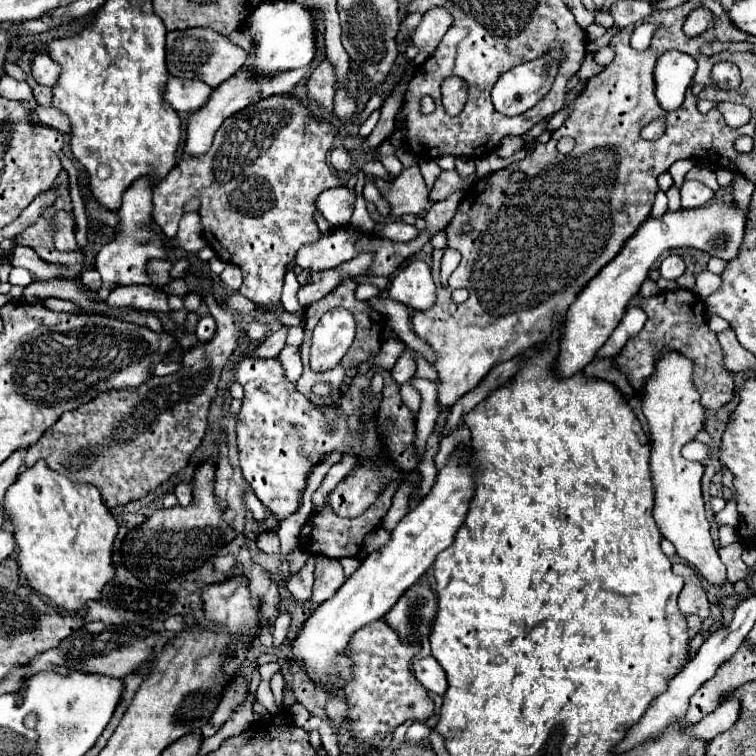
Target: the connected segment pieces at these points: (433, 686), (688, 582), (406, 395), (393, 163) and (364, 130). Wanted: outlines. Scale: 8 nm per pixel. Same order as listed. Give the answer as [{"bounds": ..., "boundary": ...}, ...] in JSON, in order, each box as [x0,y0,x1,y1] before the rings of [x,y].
[{"bounds":[415,657,447,695],"boundary":[[[425,657],[421,661],[415,663],[415,677],[419,679],[419,683],[435,693],[435,695],[445,695],[447,691],[447,675],[443,671],[443,667],[439,665],[439,661],[435,661],[435,657]]]},{"bounds":[673,563,709,619],"boundary":[[[683,563],[673,565],[673,573],[681,575],[685,579],[685,587],[679,595],[681,613],[683,615],[695,613],[701,619],[707,619],[709,617],[709,601],[707,601],[707,595],[703,591],[703,585],[701,585],[697,573],[689,565],[683,565]]]},{"bounds":[401,383,421,415],"boundary":[[[403,383],[401,385],[401,399],[413,411],[413,415],[417,415],[419,405],[421,405],[421,395],[417,393],[417,389],[411,387],[411,383]]]},{"bounds":[379,143,403,177],"boundary":[[[383,143],[379,147],[379,161],[385,165],[387,171],[393,173],[393,177],[397,177],[403,171],[403,165],[395,153],[397,153],[397,149],[393,149],[389,143]]]},{"bounds":[359,109,380,138],"boundary":[[[380,109],[375,110],[366,121],[363,122],[363,124],[360,126],[359,134],[361,137],[366,138],[368,137],[373,129],[375,128],[375,125],[377,124],[380,117]]]}]

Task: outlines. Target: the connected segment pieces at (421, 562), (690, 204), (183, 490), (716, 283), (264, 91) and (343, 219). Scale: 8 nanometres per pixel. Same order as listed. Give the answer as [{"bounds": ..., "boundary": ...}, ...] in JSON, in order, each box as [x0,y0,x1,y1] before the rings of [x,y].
[{"bounds":[291,447,473,693],"boundary":[[[469,447],[465,453],[451,453],[447,459],[447,465],[437,473],[437,481],[433,485],[433,489],[429,491],[429,495],[425,495],[417,507],[413,507],[401,521],[399,525],[393,529],[391,533],[391,541],[367,555],[361,561],[361,567],[345,581],[345,585],[335,593],[335,597],[331,597],[329,601],[325,601],[323,605],[319,605],[305,621],[305,625],[299,629],[295,641],[291,643],[291,663],[299,665],[301,671],[315,681],[323,691],[329,693],[339,693],[341,685],[345,681],[349,681],[349,677],[353,677],[353,661],[349,661],[347,655],[347,645],[353,639],[353,633],[357,633],[357,629],[383,619],[387,615],[387,611],[391,611],[391,607],[397,603],[397,599],[433,565],[437,553],[441,553],[443,549],[447,549],[453,543],[453,537],[459,529],[459,525],[465,521],[465,513],[469,507],[469,501],[473,497],[473,479],[471,479],[471,469],[469,469]]]},{"bounds":[681,181,715,209],"boundary":[[[685,181],[681,187],[681,205],[683,209],[695,209],[711,203],[715,192],[699,181]]]},{"bounds":[175,483,191,507],"boundary":[[[179,483],[175,487],[175,497],[181,507],[187,507],[191,503],[191,485],[189,483]]]},{"bounds":[695,271,723,299],"boundary":[[[703,271],[697,275],[697,285],[695,285],[695,291],[701,299],[707,299],[711,293],[715,293],[719,287],[721,287],[723,279],[721,275],[715,275],[711,271]]]},{"bounds":[183,67,309,157],"boundary":[[[303,67],[303,69],[295,69],[295,71],[285,71],[285,73],[279,73],[279,75],[273,75],[273,77],[253,77],[247,69],[241,69],[237,71],[233,77],[229,77],[227,81],[223,81],[217,89],[211,91],[211,97],[209,101],[193,111],[187,119],[187,139],[185,139],[185,149],[183,149],[183,155],[191,155],[191,157],[199,157],[203,153],[209,151],[209,145],[213,143],[213,137],[217,133],[217,129],[223,125],[223,121],[227,117],[231,117],[233,113],[265,99],[265,97],[271,97],[271,95],[281,95],[281,93],[291,93],[293,87],[307,75],[309,67]]]},{"bounds":[315,187,355,227],"boundary":[[[347,187],[327,189],[317,197],[315,213],[321,213],[333,227],[345,227],[349,225],[353,203],[355,203],[355,193],[351,193]]]}]

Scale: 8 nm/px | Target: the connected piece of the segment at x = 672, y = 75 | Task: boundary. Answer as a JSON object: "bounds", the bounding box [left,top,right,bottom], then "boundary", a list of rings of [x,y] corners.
{"bounds":[655,51,697,111],"boundary":[[[667,51],[657,59],[655,93],[665,111],[675,111],[685,99],[685,91],[697,71],[697,61],[681,51]]]}

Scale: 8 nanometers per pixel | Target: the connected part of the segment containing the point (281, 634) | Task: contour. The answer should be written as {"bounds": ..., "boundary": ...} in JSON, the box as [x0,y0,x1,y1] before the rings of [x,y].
{"bounds":[273,613,291,645],"boundary":[[[283,613],[283,615],[277,617],[277,621],[273,625],[273,645],[281,645],[285,641],[289,625],[291,625],[291,617],[287,613]]]}

